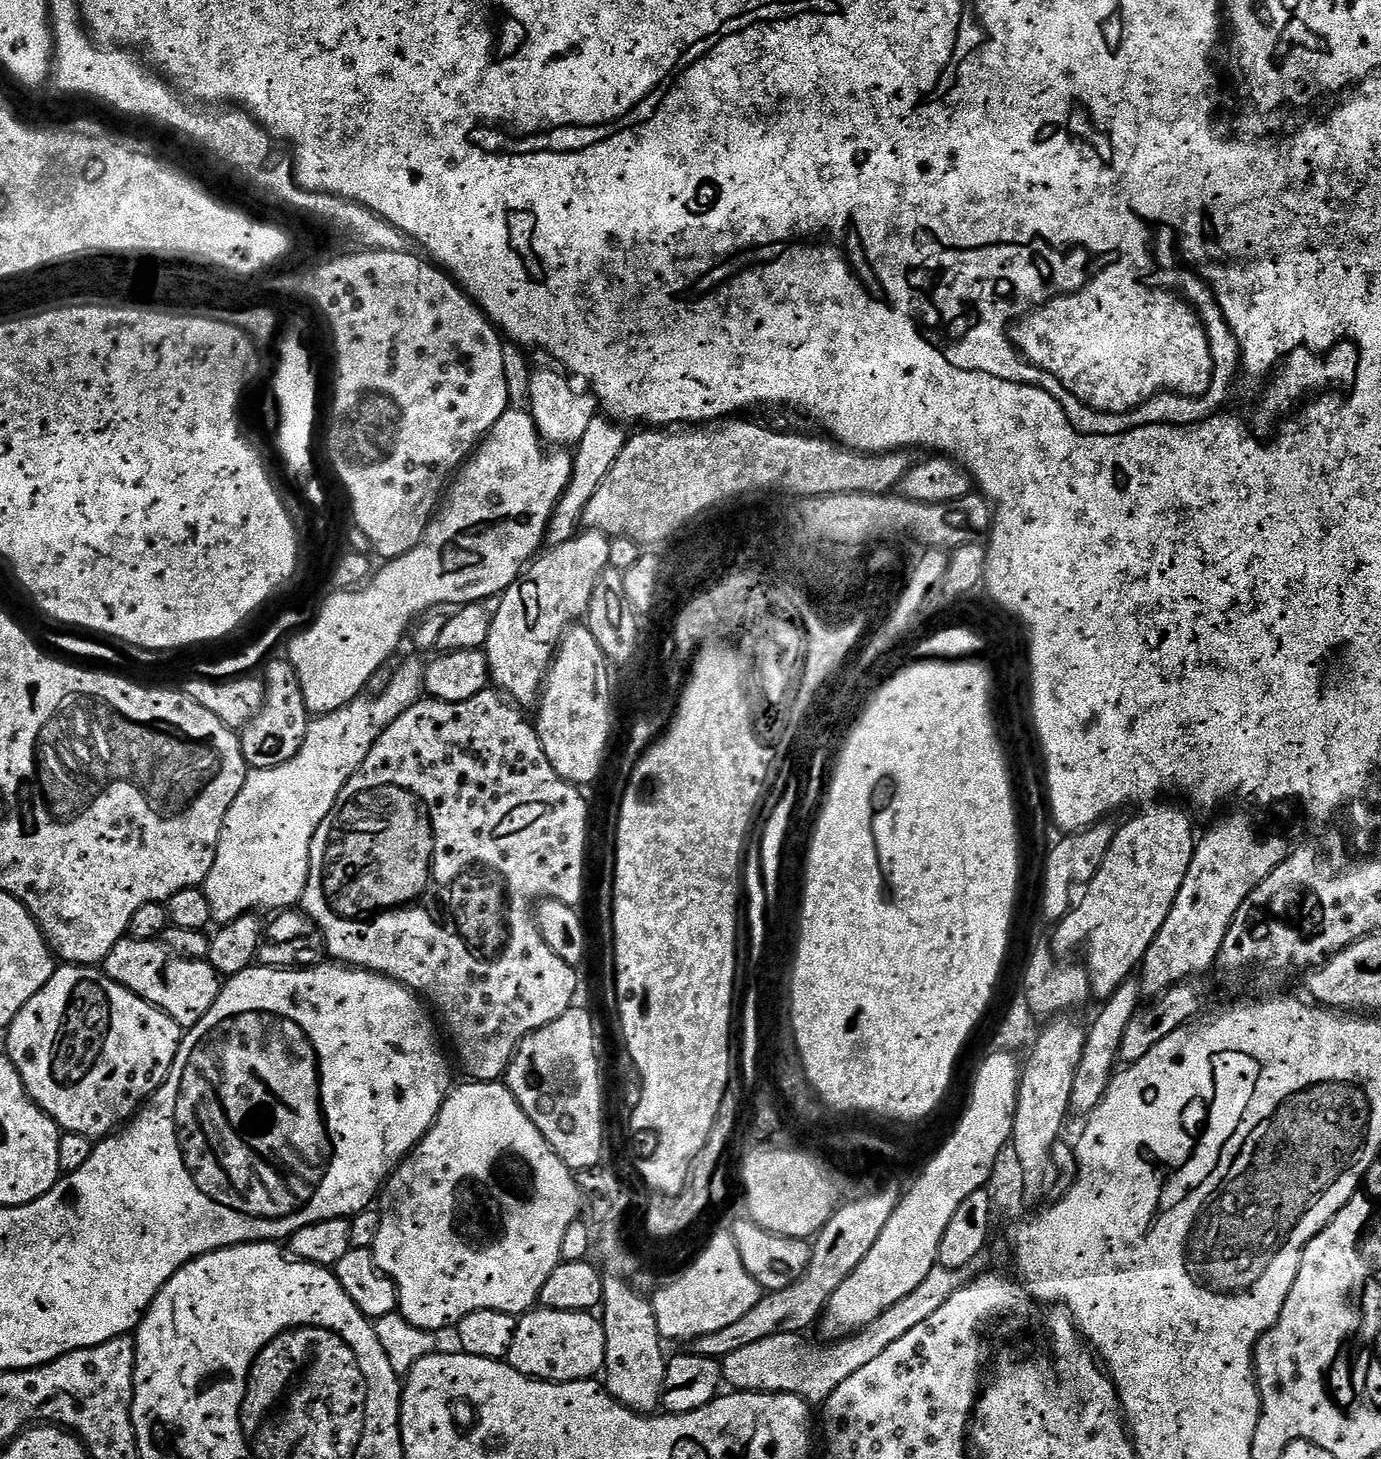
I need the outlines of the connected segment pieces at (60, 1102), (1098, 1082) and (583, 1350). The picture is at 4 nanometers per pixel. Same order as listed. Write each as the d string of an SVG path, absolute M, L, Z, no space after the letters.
M61 963L57 967L56 973L50 978L50 982L46 982L46 986L42 986L42 990L38 990L38 994L34 994L34 998L30 998L30 1002L26 1002L26 1006L22 1006L20 1013L12 1019L6 1029L6 1035L8 1035L7 1059L14 1062L32 1101L47 1116L51 1116L56 1125L64 1132L86 1134L93 1138L107 1138L125 1122L131 1121L141 1105L149 1098L155 1097L157 1090L164 1087L164 1080L170 1074L170 1070L174 1066L174 1058L180 1049L182 1029L179 1024L174 1022L172 1016L167 1016L164 1011L156 1008L150 1002L146 1002L138 994L126 990L126 986L114 982L99 967Z
M1129 978L1118 986L1118 990L1113 996L1107 997L1100 1008L1100 1013L1096 1016L1096 1021L1087 1027L1088 1038L1084 1043L1082 1052L1082 1062L1078 1062L1078 1074L1074 1074L1074 1090L1072 1091L1072 1108L1087 1114L1095 1110L1100 1105L1102 1098L1106 1094L1109 1082L1118 1068L1120 1060L1120 1047L1122 1038L1126 1038L1126 1026L1136 1013L1141 1011L1140 996L1142 997L1142 984L1139 979Z
M543 1306L525 1312L516 1321L514 1342L506 1363L534 1380L547 1380L549 1384L599 1377L604 1371L608 1339L603 1323L594 1317L592 1312L563 1312Z

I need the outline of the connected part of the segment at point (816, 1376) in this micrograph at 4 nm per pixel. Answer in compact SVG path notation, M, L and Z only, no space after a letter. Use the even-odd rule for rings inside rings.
M932 1268L930 1274L922 1278L922 1286L890 1306L890 1310L882 1313L874 1323L849 1335L852 1337L842 1344L812 1349L808 1348L803 1335L785 1330L775 1332L770 1338L762 1338L762 1342L742 1346L742 1350L734 1350L734 1354L723 1357L723 1383L738 1392L788 1392L791 1396L803 1396L813 1405L823 1405L832 1389L842 1386L842 1382L846 1382L850 1374L858 1374L858 1370L862 1370L866 1362L874 1362L874 1358L878 1358L878 1354L882 1354L886 1346L898 1342L902 1334L910 1334L910 1330L918 1326L918 1322L926 1322L930 1314L935 1314L945 1305L957 1290L964 1287L964 1275L963 1271L954 1268Z

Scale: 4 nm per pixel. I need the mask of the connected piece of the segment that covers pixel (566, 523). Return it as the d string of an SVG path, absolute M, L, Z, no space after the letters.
M598 414L590 422L586 434L582 434L579 444L575 445L572 478L558 502L556 513L552 515L552 520L548 524L546 537L548 548L557 548L562 546L562 542L570 542L581 531L582 525L585 523L586 506L590 506L590 498L594 498L594 494L598 494L598 486L602 486L606 474L610 474L614 462L618 462L618 454L622 454L624 449L626 433L619 426L621 425L615 419Z

